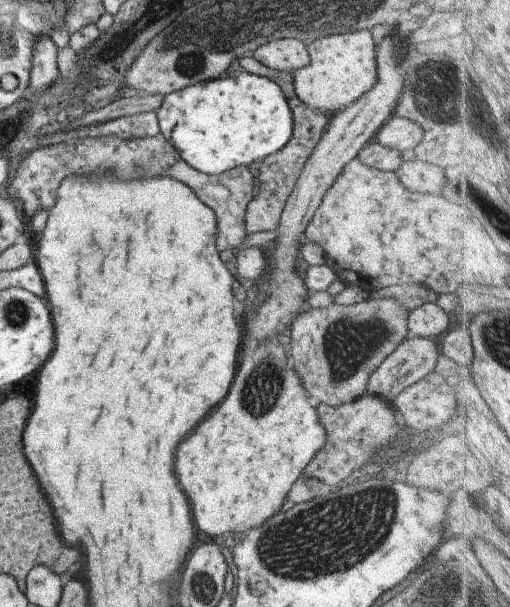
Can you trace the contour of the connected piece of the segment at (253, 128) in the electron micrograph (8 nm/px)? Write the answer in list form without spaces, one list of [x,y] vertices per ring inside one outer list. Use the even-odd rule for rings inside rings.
[[[233,68],[222,77],[188,86],[163,96],[157,111],[161,134],[192,168],[206,174],[223,174],[234,168],[266,159],[280,151],[293,134],[293,113],[282,90],[268,78]]]

